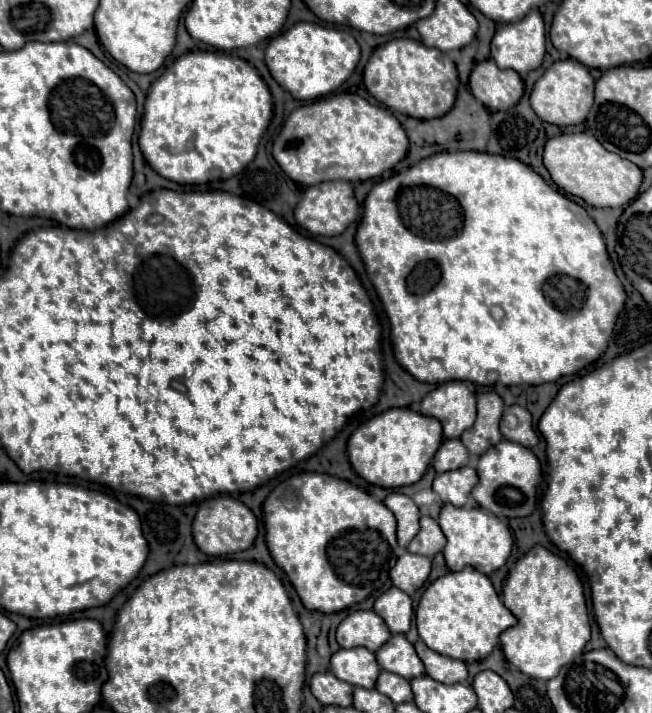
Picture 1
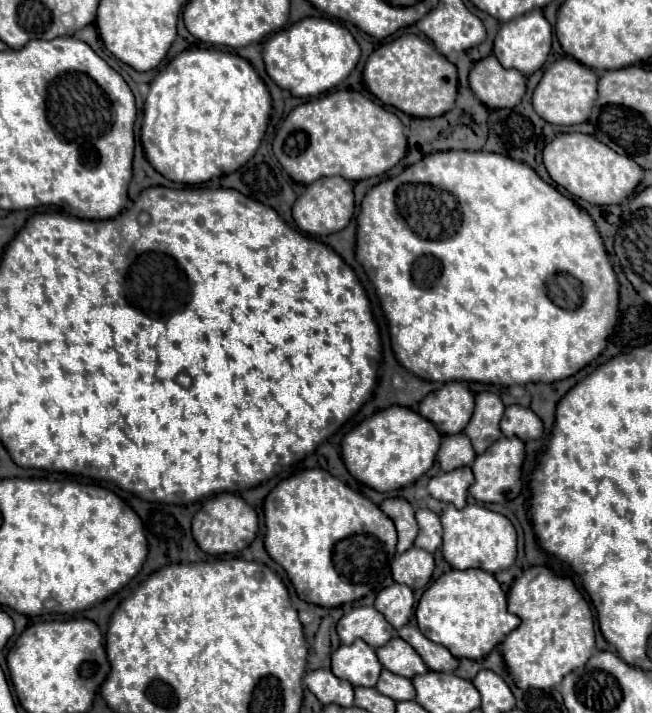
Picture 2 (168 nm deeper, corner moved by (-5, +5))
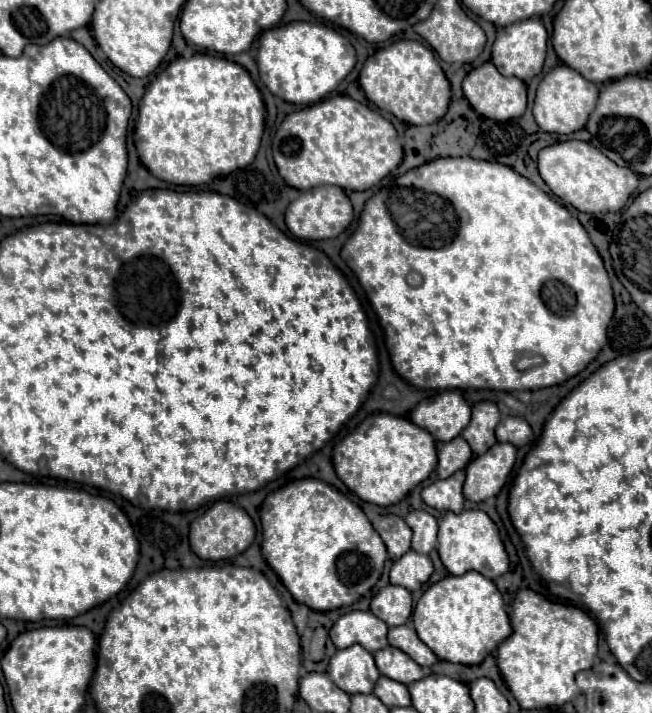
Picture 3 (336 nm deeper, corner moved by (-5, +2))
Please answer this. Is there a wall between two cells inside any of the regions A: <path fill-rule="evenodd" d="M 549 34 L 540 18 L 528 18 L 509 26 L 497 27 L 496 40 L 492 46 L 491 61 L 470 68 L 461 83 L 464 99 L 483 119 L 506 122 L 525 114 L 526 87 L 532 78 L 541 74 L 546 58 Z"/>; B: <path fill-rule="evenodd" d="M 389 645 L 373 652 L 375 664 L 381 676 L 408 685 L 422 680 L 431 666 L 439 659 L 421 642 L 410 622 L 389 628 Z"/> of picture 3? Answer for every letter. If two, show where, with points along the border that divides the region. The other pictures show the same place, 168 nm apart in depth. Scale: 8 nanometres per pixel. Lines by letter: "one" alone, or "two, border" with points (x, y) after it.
A: two, border (490, 61), (503, 75), (517, 77), (526, 83)
B: two, border (389, 645), (401, 649), (426, 671)

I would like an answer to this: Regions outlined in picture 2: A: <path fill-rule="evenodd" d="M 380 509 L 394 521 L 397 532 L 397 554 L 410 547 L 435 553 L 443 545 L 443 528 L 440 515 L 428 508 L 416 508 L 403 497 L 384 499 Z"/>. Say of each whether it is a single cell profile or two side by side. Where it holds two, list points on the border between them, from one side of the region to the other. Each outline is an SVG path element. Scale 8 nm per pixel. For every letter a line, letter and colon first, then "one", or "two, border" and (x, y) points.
A: two, border (416, 508), (414, 516), (418, 530), (413, 541), (414, 545)

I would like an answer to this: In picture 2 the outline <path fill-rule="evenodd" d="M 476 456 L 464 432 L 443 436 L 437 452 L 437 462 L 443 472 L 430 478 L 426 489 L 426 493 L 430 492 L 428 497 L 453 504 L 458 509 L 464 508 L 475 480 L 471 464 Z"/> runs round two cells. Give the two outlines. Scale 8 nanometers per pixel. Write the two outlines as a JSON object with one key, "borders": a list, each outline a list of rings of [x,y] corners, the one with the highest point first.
{"borders":[[[[463,432],[443,436],[437,452],[437,462],[443,472],[449,472],[457,467],[471,466],[476,456],[470,439]]],[[[471,466],[457,467],[449,472],[437,473],[428,482],[428,497],[437,499],[443,504],[453,504],[462,509],[467,505],[469,489],[474,483],[474,472]]]]}

